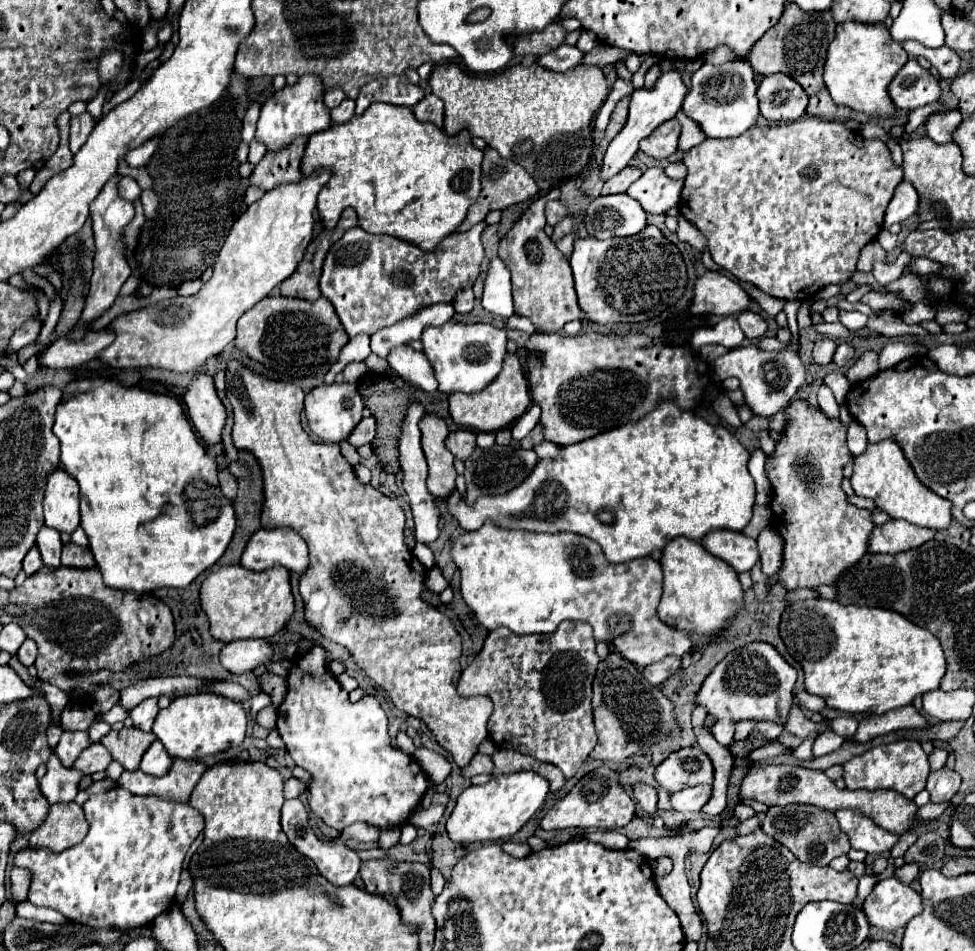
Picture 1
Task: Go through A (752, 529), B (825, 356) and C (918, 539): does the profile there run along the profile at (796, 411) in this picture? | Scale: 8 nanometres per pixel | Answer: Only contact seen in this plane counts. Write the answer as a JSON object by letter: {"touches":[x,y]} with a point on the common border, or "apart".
{"A":{"touches":[772,514]},"B":"apart","C":{"touches":[868,538]}}

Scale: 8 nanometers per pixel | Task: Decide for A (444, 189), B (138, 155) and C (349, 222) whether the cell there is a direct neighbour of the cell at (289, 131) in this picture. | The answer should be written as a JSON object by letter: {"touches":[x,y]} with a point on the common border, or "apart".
{"A":{"touches":[320,131]},"B":"apart","C":"apart"}

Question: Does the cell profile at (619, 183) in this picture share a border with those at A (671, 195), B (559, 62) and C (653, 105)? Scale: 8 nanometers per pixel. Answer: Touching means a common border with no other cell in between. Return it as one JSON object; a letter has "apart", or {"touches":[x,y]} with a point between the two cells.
{"A":{"touches":[633,182]},"B":"apart","C":{"touches":[616,173]}}

